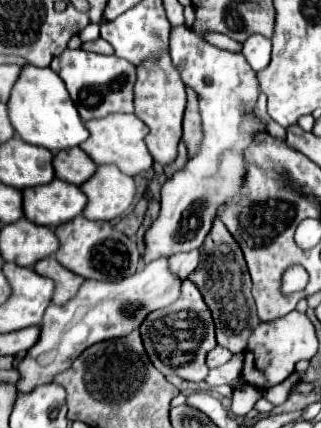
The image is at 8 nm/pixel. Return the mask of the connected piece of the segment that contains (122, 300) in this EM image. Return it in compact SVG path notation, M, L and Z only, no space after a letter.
M159 257L147 263L145 267L137 269L131 277L125 277L123 281L115 283L85 281L83 289L79 289L77 297L73 297L67 305L47 307L47 313L43 317L43 337L39 337L41 341L19 363L21 381L17 389L27 393L27 389L33 389L35 385L51 383L51 377L71 367L75 357L79 357L87 347L103 339L127 337L129 333L141 327L141 323L151 311L175 303L181 295L181 283L183 279L171 273L167 257Z

